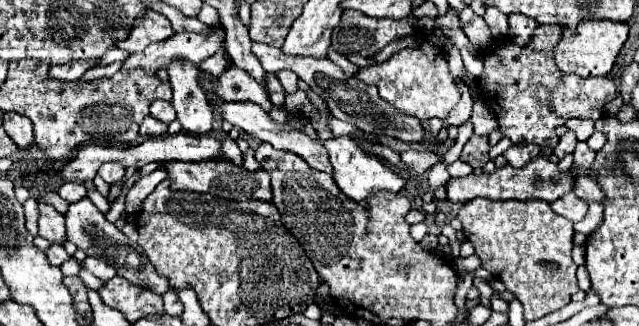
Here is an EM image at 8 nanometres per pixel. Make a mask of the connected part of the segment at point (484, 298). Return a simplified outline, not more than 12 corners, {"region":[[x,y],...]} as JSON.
{"region":[[474,278],[474,286],[480,290],[480,304],[492,308],[490,298],[494,290],[486,280]]}

